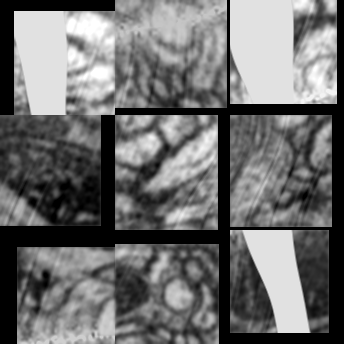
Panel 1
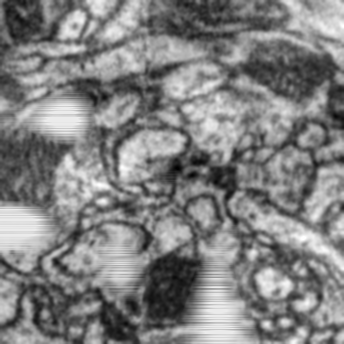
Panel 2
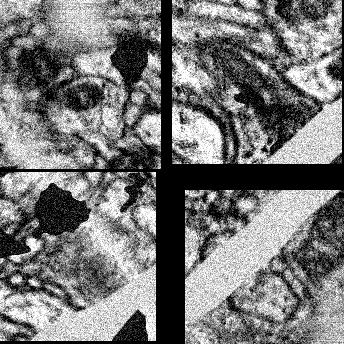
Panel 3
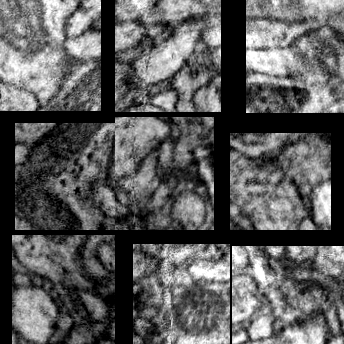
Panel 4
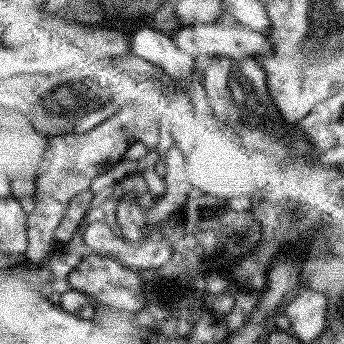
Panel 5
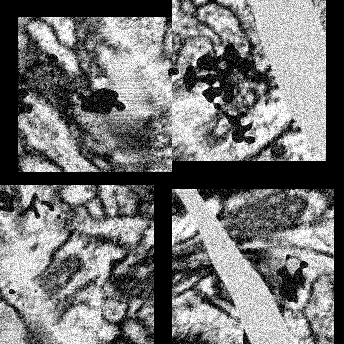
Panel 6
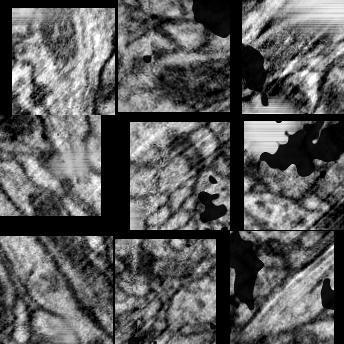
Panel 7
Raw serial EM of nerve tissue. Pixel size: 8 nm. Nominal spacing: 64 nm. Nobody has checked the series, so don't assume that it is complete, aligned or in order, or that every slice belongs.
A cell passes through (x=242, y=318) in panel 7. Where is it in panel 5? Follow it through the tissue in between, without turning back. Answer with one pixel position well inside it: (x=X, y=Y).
(x=72, y=302)

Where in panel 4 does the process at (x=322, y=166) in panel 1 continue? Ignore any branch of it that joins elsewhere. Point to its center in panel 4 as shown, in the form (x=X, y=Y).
(x=122, y=141)

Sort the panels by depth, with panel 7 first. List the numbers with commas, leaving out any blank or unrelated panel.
7, 6, 5, 4, 3, 2, 1

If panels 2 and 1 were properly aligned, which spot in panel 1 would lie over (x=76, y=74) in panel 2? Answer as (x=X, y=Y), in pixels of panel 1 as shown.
(x=144, y=203)

